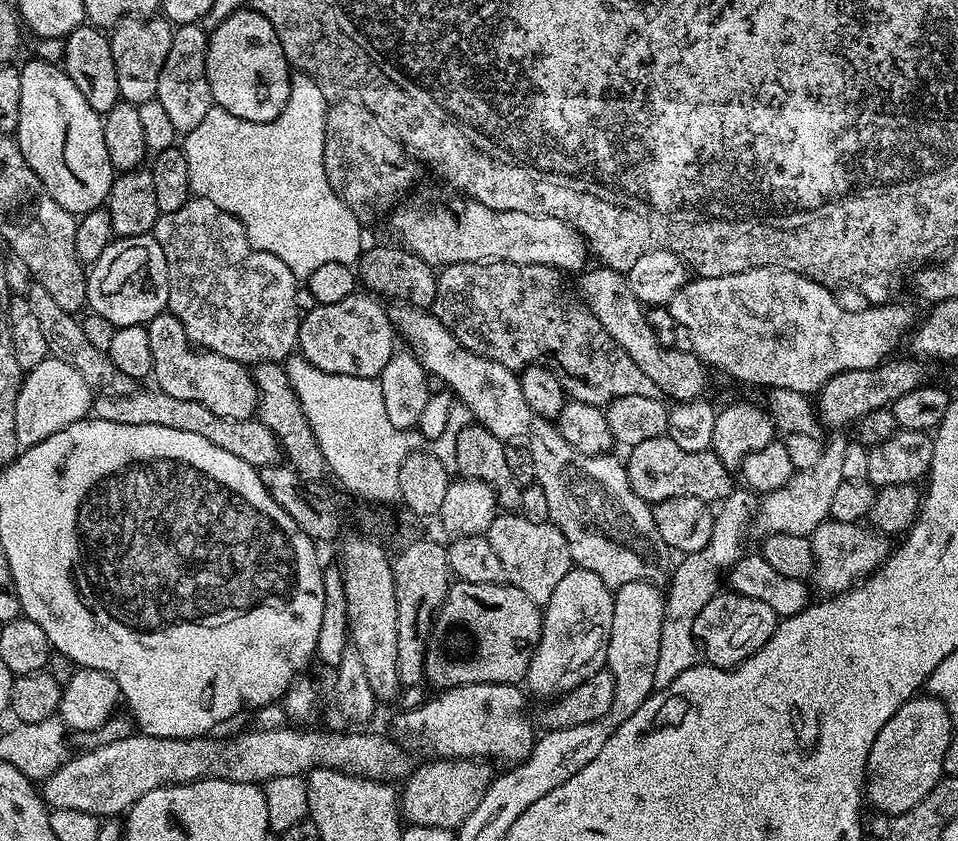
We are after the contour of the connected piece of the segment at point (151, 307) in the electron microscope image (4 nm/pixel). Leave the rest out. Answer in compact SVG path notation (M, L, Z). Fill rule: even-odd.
M155 235L122 236L109 241L102 250L101 257L90 265L88 277L87 307L97 312L102 318L109 320L117 328L147 325L149 320L160 315L168 307L168 271L166 270L166 254L162 254L162 246L158 246Z

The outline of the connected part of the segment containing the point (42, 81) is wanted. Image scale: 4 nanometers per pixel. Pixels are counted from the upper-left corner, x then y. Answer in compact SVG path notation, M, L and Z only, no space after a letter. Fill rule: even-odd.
M30 60L20 68L22 102L14 139L50 198L62 210L81 218L95 208L105 207L112 189L114 169L110 154L106 154L104 122L101 113L95 112L90 102L82 98L78 86L70 82L60 64Z

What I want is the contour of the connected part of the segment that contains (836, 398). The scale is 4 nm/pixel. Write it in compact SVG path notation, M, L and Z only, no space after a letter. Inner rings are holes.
M889 359L880 365L879 368L867 368L866 370L848 370L842 374L836 374L834 378L826 381L821 386L814 403L820 417L821 425L825 429L844 430L848 423L858 422L866 414L887 408L902 394L910 394L921 383L924 376L924 368L919 359L896 360Z

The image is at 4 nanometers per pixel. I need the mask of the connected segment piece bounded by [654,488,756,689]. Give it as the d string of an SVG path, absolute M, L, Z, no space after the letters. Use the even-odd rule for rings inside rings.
M736 488L719 503L712 522L712 536L702 550L685 553L672 574L670 588L666 590L662 633L659 638L658 663L655 666L654 680L657 689L669 685L674 678L686 670L697 667L702 654L693 634L694 619L702 612L710 598L716 596L722 580L722 571L733 567L744 555L744 528L755 503L755 493L748 488Z

